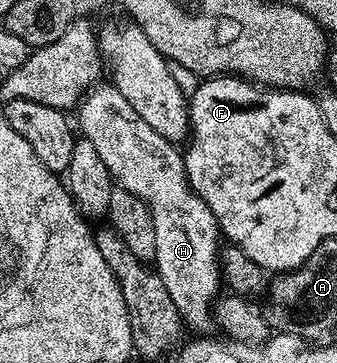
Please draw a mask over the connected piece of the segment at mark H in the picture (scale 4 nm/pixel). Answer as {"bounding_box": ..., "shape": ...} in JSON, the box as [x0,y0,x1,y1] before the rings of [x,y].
{"bounding_box":[78,85,222,333],"shape":[[[97,85],[80,100],[78,104],[78,112],[80,111],[80,127],[78,123],[78,131],[83,138],[94,141],[94,149],[102,156],[102,161],[106,161],[106,169],[110,169],[112,174],[112,182],[119,190],[134,193],[142,201],[146,201],[146,205],[152,214],[154,221],[154,249],[156,257],[154,260],[154,270],[162,277],[162,285],[166,285],[166,293],[170,293],[170,301],[174,301],[174,305],[178,309],[181,319],[189,328],[192,327],[196,333],[208,333],[214,327],[214,304],[222,291],[222,276],[220,274],[220,252],[222,250],[222,236],[220,228],[216,225],[214,213],[206,205],[206,201],[202,201],[202,197],[198,197],[196,192],[192,190],[188,184],[188,174],[184,168],[183,154],[178,150],[175,142],[163,139],[158,133],[154,133],[154,129],[150,129],[150,125],[146,125],[146,121],[142,121],[142,117],[138,117],[138,113],[134,113],[134,105],[130,105],[130,101],[126,101],[126,97],[122,97],[122,93],[118,93],[118,89],[111,85]]]}

